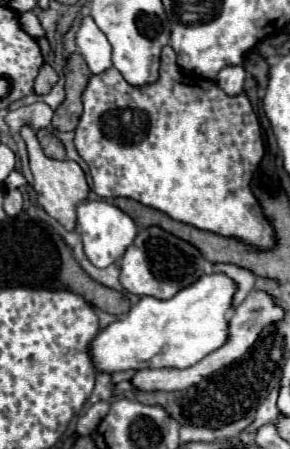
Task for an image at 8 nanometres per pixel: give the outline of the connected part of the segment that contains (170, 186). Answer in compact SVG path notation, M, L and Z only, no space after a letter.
M169 45L163 47L159 59L159 79L143 87L129 85L115 67L89 77L83 91L83 115L75 129L75 147L91 169L93 191L109 199L131 197L167 213L175 221L217 235L237 237L259 249L273 247L273 227L261 213L249 187L251 175L266 152L262 130L249 99L245 93L229 97L215 81L189 77L177 71L175 51Z

